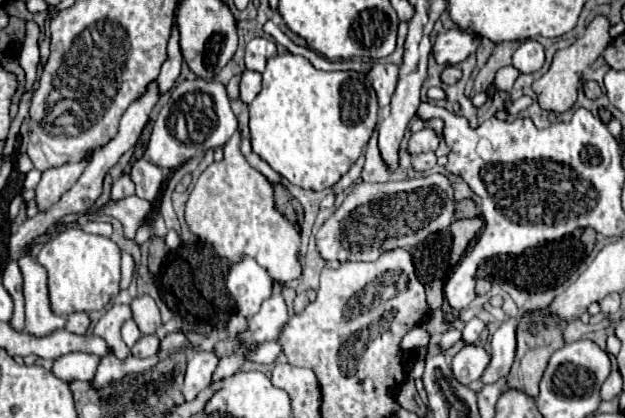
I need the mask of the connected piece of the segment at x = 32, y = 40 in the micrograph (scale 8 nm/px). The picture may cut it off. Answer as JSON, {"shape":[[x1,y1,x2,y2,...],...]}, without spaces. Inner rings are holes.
{"shape":[[27,21,27,33,25,33,25,41,21,45,21,57,19,57,19,63,26,74,24,92,31,89,37,78,40,62,39,35,40,29,37,23]]}

